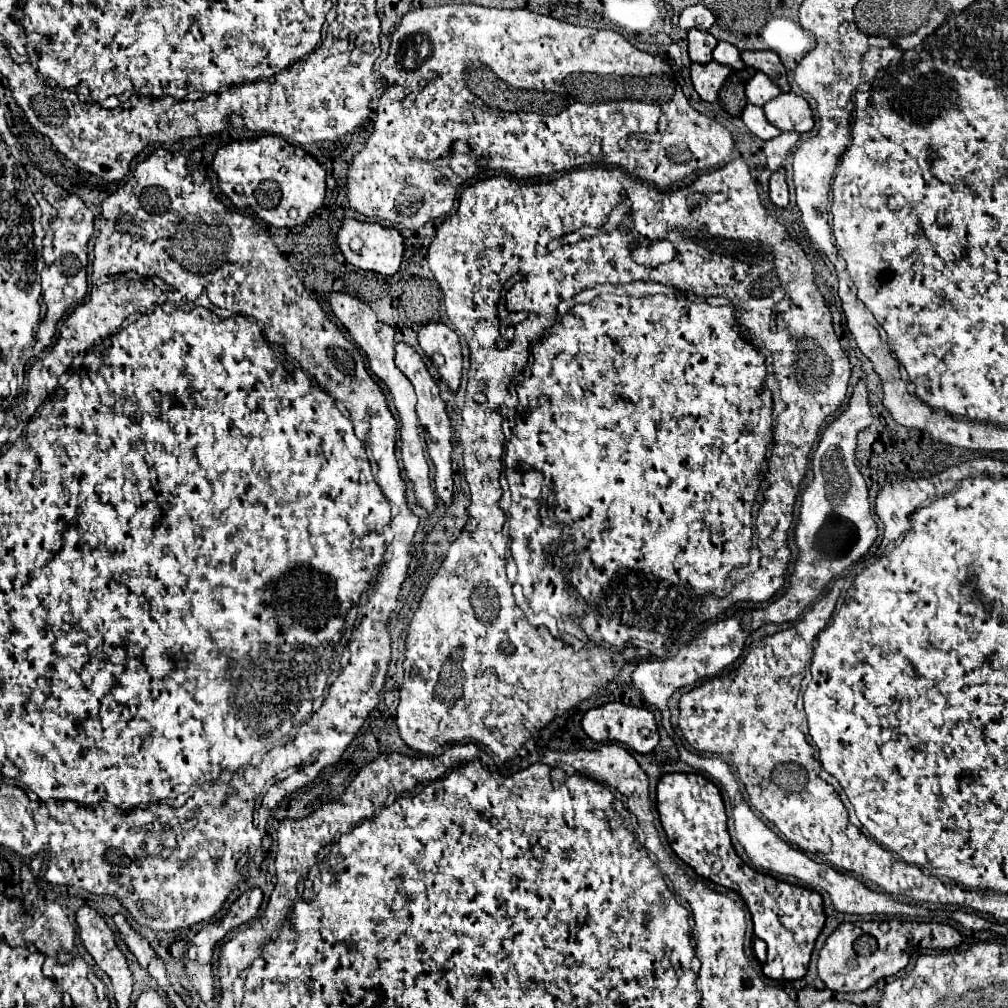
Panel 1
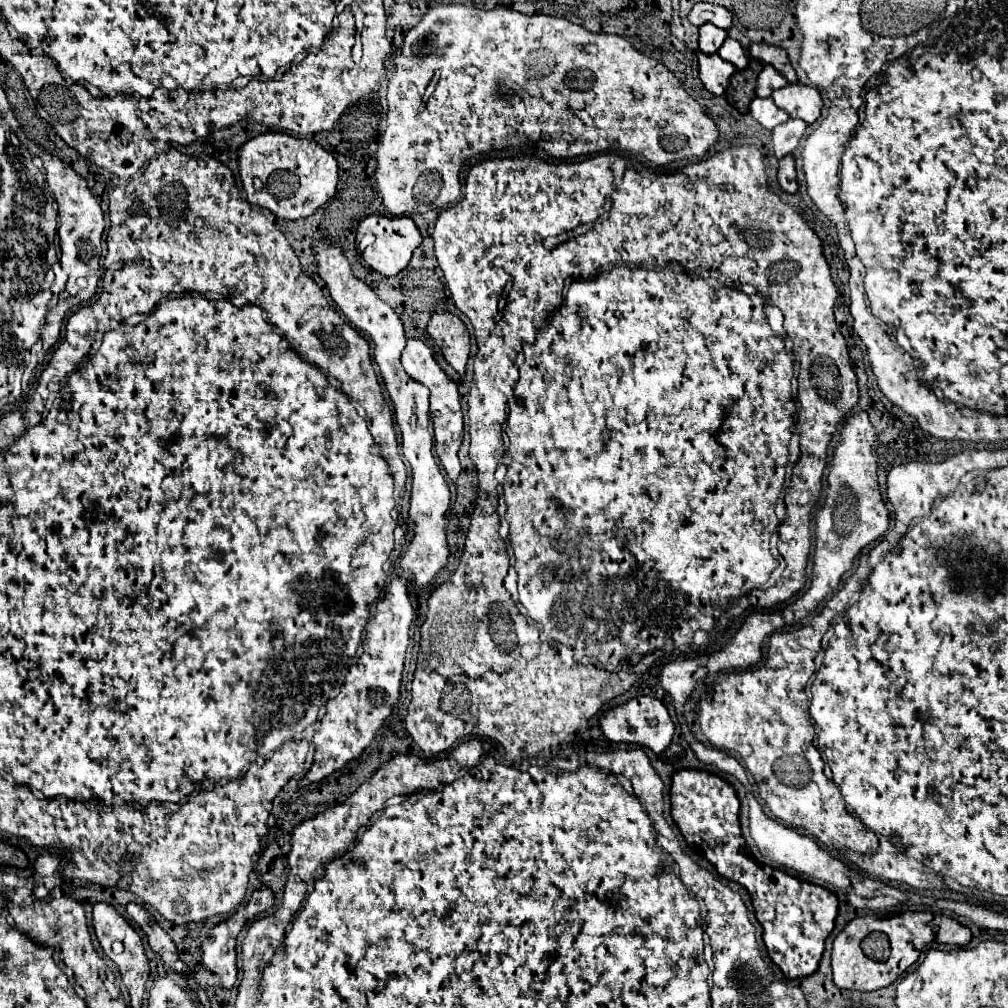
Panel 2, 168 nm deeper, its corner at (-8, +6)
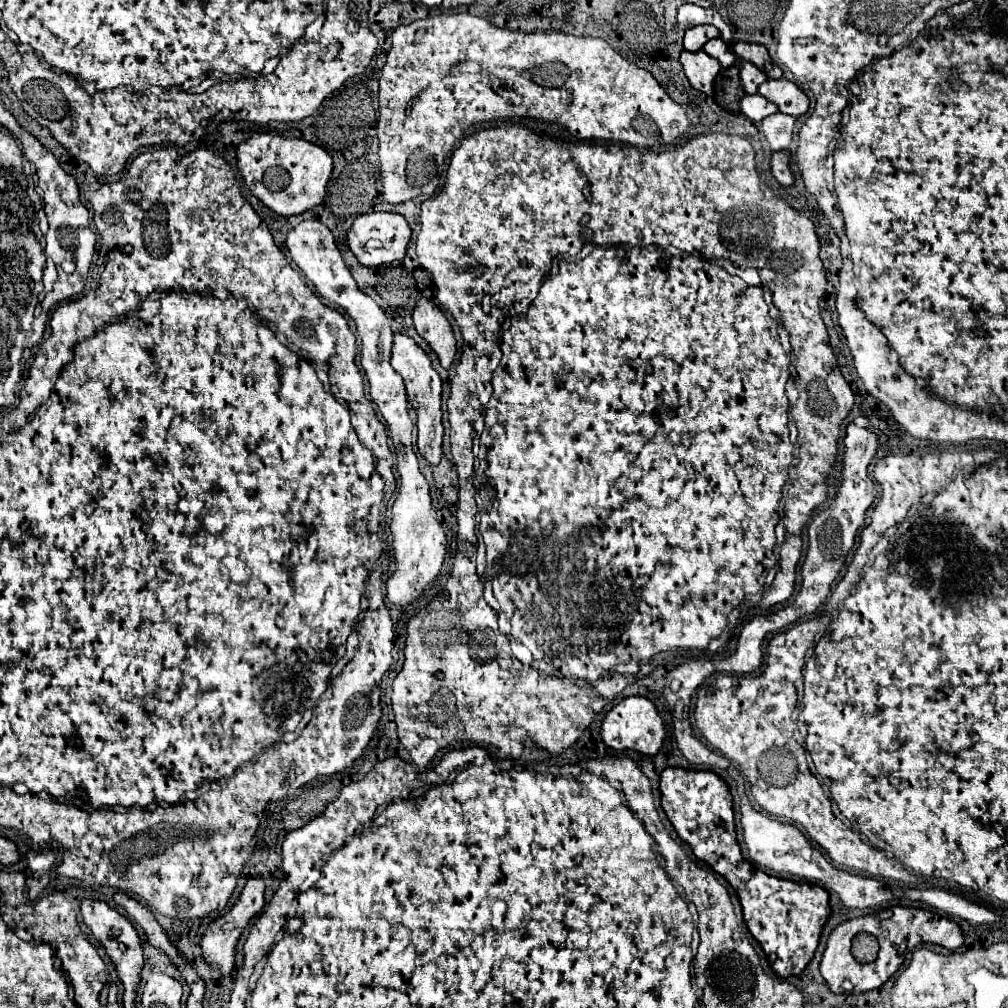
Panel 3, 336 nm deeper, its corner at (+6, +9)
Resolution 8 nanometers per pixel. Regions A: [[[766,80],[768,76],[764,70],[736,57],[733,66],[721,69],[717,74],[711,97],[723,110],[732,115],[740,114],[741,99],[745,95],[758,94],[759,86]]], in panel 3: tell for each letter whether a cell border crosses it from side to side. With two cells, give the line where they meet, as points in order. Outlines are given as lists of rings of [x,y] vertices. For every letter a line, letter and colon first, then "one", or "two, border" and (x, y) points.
A: two, border (742, 61), (738, 69), (738, 75), (746, 94)

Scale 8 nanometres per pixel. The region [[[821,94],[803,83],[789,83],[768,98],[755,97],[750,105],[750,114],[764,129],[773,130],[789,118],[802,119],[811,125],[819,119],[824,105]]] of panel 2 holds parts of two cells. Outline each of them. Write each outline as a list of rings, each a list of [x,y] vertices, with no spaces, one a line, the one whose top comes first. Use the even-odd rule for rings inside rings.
[[[789,83],[771,95],[777,107],[789,113],[792,119],[802,119],[811,125],[819,119],[824,101],[816,89],[803,83]]]
[[[755,97],[750,105],[750,114],[767,130],[773,130],[777,125],[785,123],[785,121],[788,121],[790,118],[789,113],[777,107],[771,97]]]

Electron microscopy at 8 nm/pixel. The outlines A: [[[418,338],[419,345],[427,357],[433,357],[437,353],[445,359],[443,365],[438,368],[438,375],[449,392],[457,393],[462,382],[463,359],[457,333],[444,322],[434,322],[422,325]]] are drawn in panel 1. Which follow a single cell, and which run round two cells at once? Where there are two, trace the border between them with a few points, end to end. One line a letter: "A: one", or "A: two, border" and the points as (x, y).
A: one

